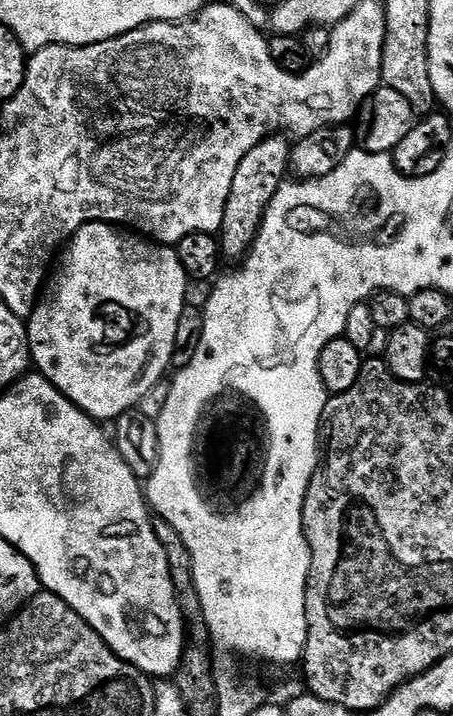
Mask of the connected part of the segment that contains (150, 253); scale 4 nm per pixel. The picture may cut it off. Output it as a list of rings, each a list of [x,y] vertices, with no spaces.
[[[103,222],[84,224],[73,234],[72,239],[67,241],[66,247],[59,253],[58,263],[51,269],[41,291],[40,299],[36,301],[36,309],[26,320],[28,325],[28,351],[35,371],[39,375],[45,376],[65,398],[74,402],[76,407],[81,408],[85,414],[97,422],[103,420],[116,421],[122,413],[133,411],[139,405],[143,396],[165,379],[164,371],[169,371],[172,368],[174,334],[178,334],[178,318],[182,318],[182,310],[185,307],[183,299],[186,295],[186,284],[189,279],[186,270],[182,270],[182,262],[178,262],[175,247],[167,244],[157,244],[143,235],[121,230],[114,224]]]

